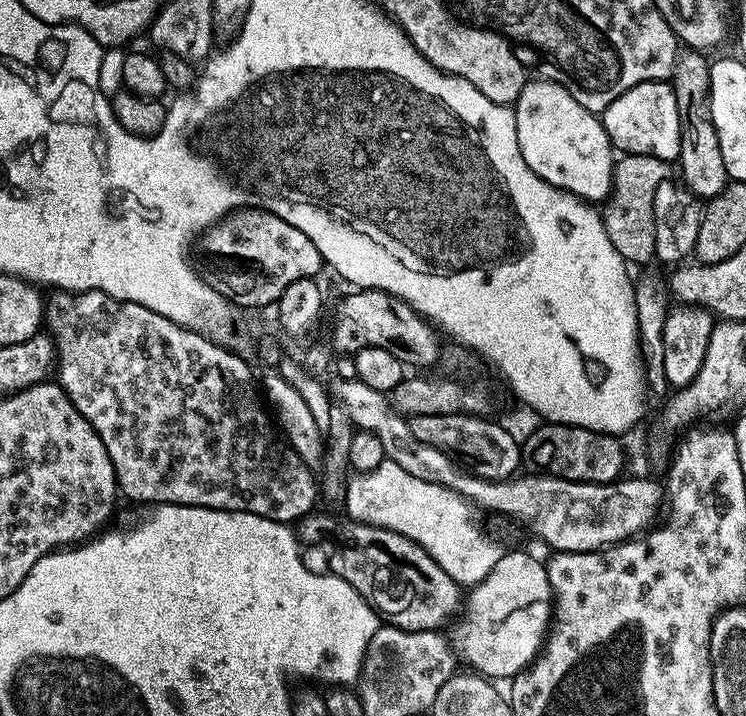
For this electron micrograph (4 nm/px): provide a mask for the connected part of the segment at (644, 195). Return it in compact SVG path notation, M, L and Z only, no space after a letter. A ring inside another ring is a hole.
M621 155L612 169L612 195L603 209L604 229L614 242L614 250L622 254L629 265L653 263L656 255L654 234L654 194L662 181L669 179L669 161L653 156Z

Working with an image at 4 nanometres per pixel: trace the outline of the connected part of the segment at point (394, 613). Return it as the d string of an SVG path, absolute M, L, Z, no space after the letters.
M320 511L309 512L295 525L294 531L299 543L304 546L332 544L331 575L350 582L350 586L354 586L354 590L358 590L358 594L364 598L364 601L376 609L389 625L403 631L434 632L443 629L443 624L447 625L457 615L462 604L461 585L456 584L454 578L450 578L450 574L446 574L446 570L442 570L442 566L438 566L438 562L434 562L434 558L430 558L426 550L422 550L422 546L418 546L402 534L394 534L394 530L358 524L355 520L347 518L341 519L342 521L335 520L334 517Z

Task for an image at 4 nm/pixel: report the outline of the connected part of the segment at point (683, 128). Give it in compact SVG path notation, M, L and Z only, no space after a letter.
M684 50L677 55L672 71L671 86L678 102L680 115L680 158L678 167L684 177L684 187L690 189L701 201L715 198L730 182L726 162L722 162L722 146L718 146L718 130L714 130L710 110L710 60L703 51Z

